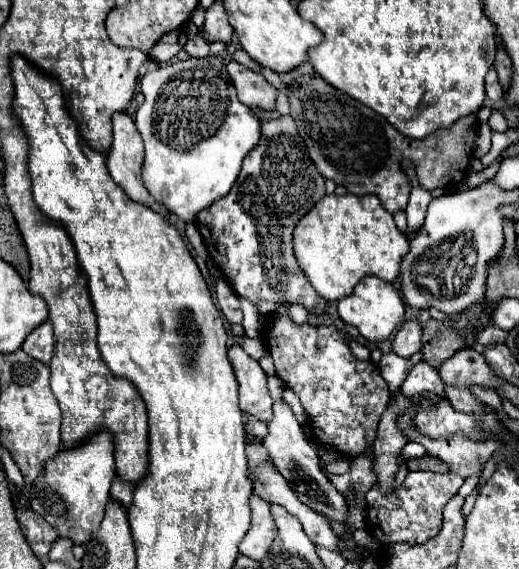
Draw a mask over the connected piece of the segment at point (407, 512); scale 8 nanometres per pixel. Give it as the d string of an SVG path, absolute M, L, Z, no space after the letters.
M409 471L405 481L391 495L383 495L383 491L379 491L379 487L373 485L371 491L367 491L365 495L365 501L367 501L365 529L383 545L425 543L439 533L441 519L443 519L443 505L459 491L463 483L465 479L451 471L449 473Z

